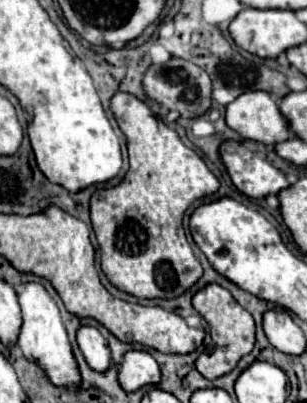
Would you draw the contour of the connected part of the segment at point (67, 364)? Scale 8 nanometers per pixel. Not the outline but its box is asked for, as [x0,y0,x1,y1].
[17,283,81,387]

